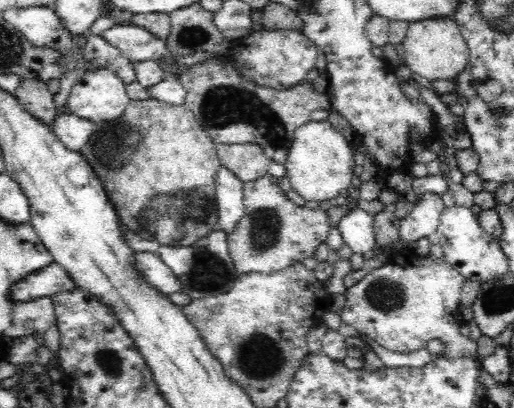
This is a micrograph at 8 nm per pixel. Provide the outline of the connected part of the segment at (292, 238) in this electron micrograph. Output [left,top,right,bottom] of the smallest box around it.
[228,175,332,274]

